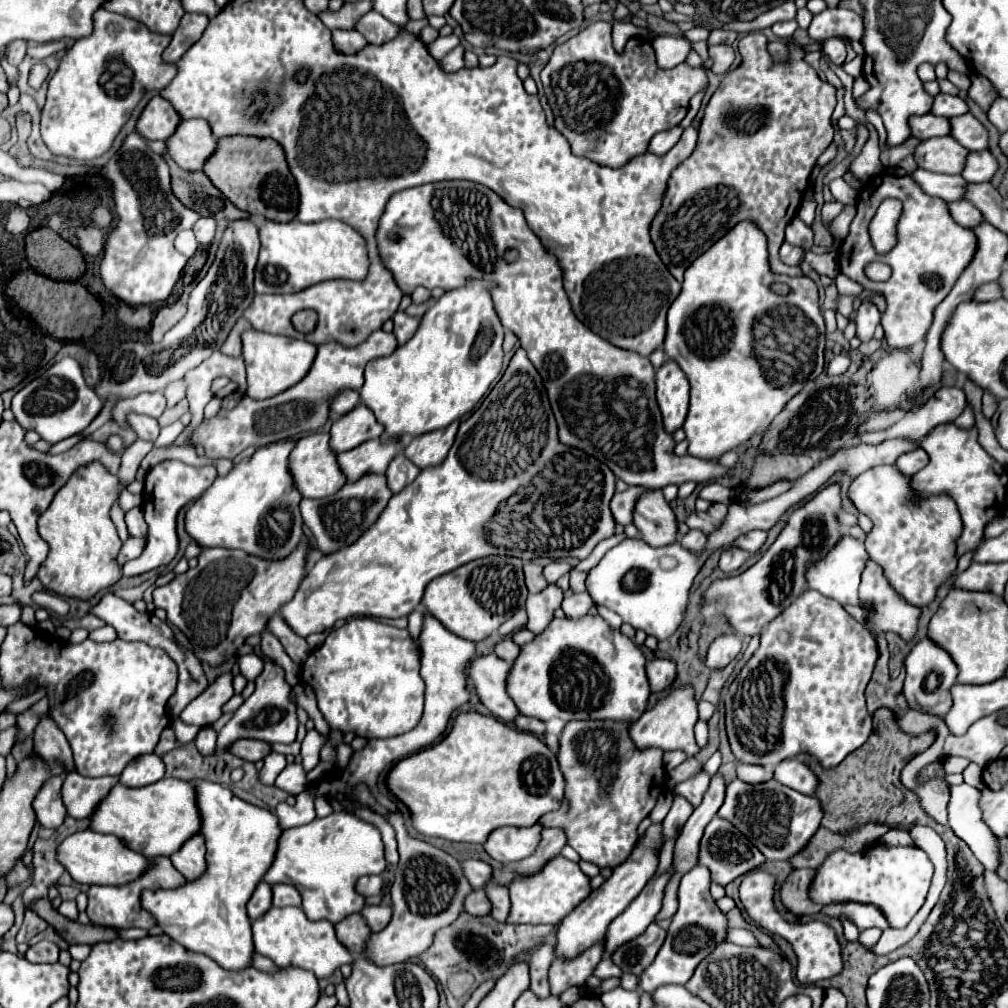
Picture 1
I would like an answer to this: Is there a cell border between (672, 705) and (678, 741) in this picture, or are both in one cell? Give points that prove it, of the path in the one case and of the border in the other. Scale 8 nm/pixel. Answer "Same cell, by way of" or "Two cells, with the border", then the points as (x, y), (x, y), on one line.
Same cell, by way of (678, 722)

